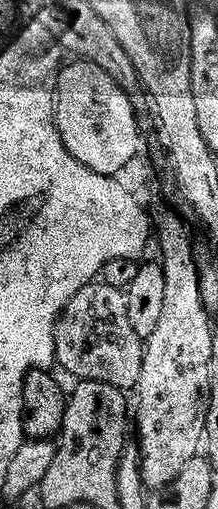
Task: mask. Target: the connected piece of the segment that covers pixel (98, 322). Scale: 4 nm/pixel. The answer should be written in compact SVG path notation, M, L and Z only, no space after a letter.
M102 283L89 284L77 295L73 295L55 324L55 360L58 368L72 373L79 381L96 381L124 391L134 390L141 379L144 348L144 340L133 331L133 327L129 327L129 311L124 290Z

